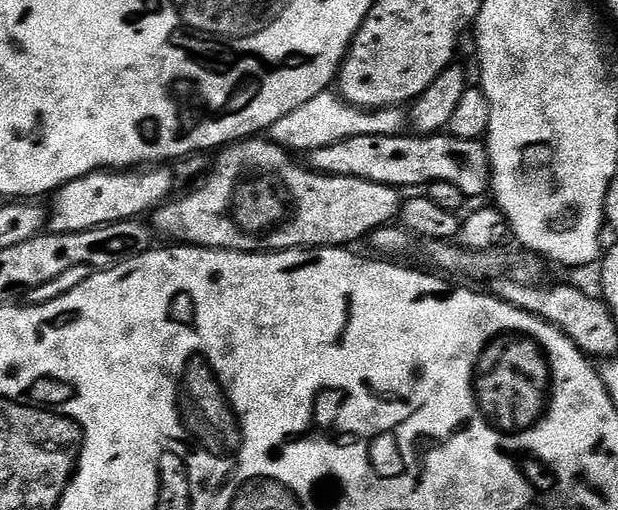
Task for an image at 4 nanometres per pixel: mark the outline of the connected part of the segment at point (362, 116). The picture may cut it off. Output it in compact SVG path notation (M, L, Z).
M324 93L313 97L313 101L305 101L301 109L293 109L293 113L281 117L281 121L271 127L269 138L278 147L285 147L292 153L306 153L358 135L398 135L404 130L403 123L405 127L402 110L369 111L351 106L338 94Z

